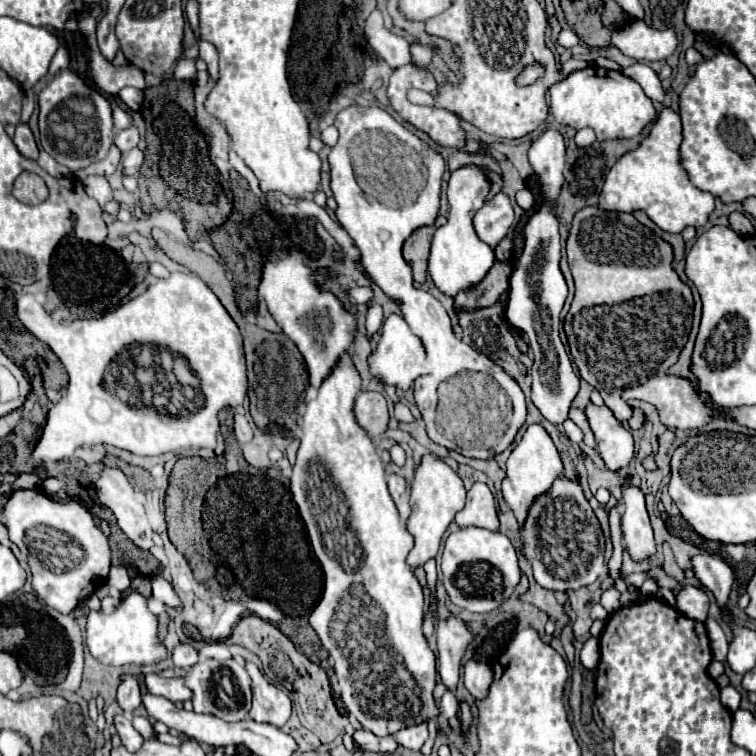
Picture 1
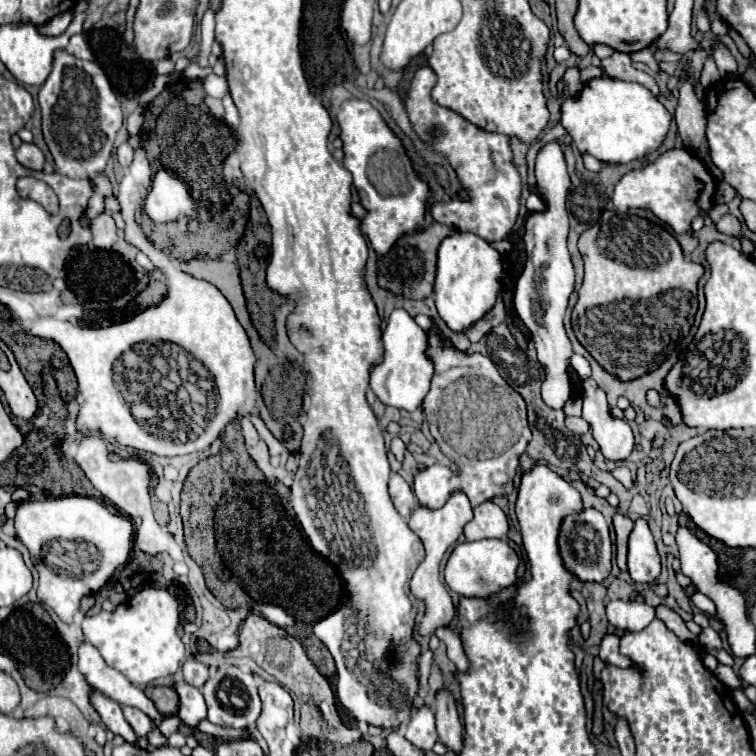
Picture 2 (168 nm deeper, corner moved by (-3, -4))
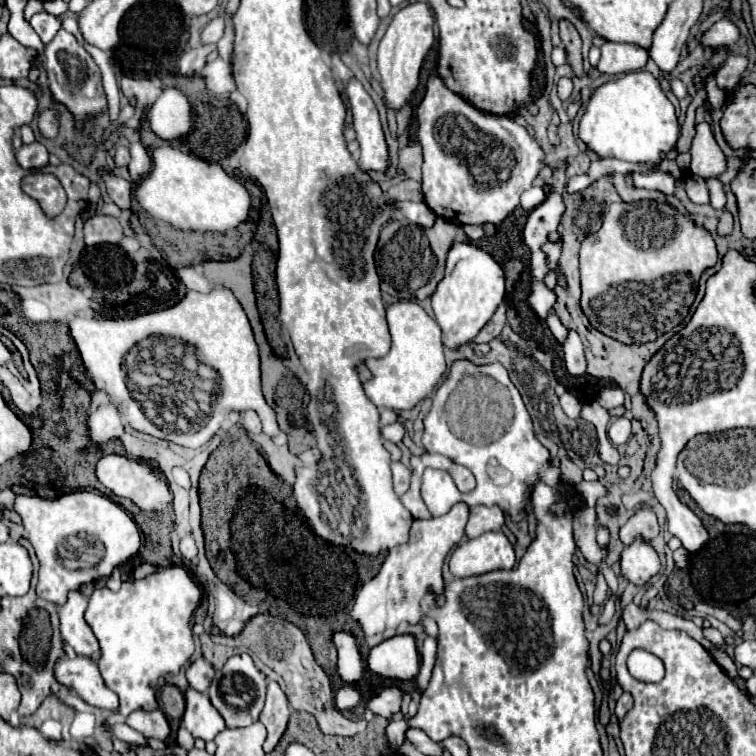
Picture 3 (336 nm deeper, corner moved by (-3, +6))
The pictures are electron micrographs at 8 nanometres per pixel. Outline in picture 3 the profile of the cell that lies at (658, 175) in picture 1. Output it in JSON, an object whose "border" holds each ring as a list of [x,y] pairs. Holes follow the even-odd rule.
{"border":[[[656,170],[650,174],[632,174],[632,182],[636,188],[648,188],[648,190],[658,190],[662,194],[672,194],[676,184],[670,174]]]}

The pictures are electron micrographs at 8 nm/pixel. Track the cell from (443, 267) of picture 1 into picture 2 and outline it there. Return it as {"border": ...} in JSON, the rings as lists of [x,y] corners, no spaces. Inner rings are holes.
{"border":[[[454,232],[442,240],[438,248],[438,268],[434,282],[434,300],[440,318],[454,332],[464,332],[472,322],[480,320],[496,302],[500,290],[500,254],[480,236],[472,232]]]}

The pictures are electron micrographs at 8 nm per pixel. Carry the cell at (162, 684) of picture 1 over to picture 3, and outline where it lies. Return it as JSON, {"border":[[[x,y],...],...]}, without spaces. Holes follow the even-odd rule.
{"border":[[[188,688],[186,696],[186,714],[182,718],[182,726],[194,736],[202,740],[214,740],[218,732],[226,728],[222,716],[216,712],[206,694]]]}

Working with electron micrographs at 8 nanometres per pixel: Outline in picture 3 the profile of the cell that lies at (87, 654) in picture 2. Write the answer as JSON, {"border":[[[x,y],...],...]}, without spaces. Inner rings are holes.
{"border":[[[68,592],[68,598],[64,604],[56,606],[60,616],[60,632],[62,638],[82,656],[88,656],[92,660],[100,658],[100,646],[96,644],[96,638],[92,636],[92,630],[88,628],[84,620],[88,598],[80,592]]]}

